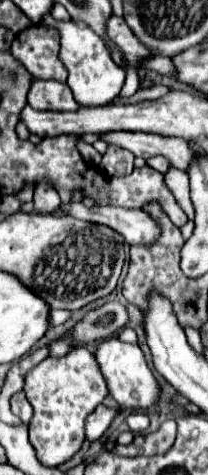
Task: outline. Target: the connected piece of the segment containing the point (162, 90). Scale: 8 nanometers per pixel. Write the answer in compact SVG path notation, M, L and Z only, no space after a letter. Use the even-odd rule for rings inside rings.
M155 85L150 89L139 89L133 96L124 98L117 96L111 104L135 104L145 100L155 100L167 94L171 89L164 85Z

